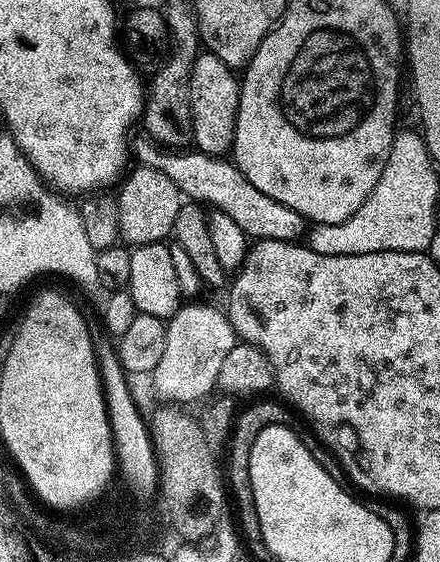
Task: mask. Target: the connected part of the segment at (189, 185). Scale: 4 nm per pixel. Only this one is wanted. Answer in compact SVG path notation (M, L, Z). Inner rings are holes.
M143 140L134 145L134 157L135 160L137 157L140 165L162 171L162 175L166 175L166 179L170 179L174 187L178 187L181 198L230 215L230 219L234 219L234 223L242 227L248 238L256 241L296 241L300 231L302 233L305 230L306 222L302 215L298 215L298 211L258 191L258 187L254 187L254 183L250 183L250 179L246 179L246 175L242 175L242 171L231 160L199 151L165 151L155 141Z

